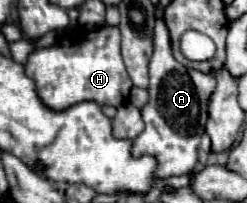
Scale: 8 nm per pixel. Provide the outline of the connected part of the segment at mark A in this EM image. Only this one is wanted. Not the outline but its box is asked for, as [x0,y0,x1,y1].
[132,19,214,177]

